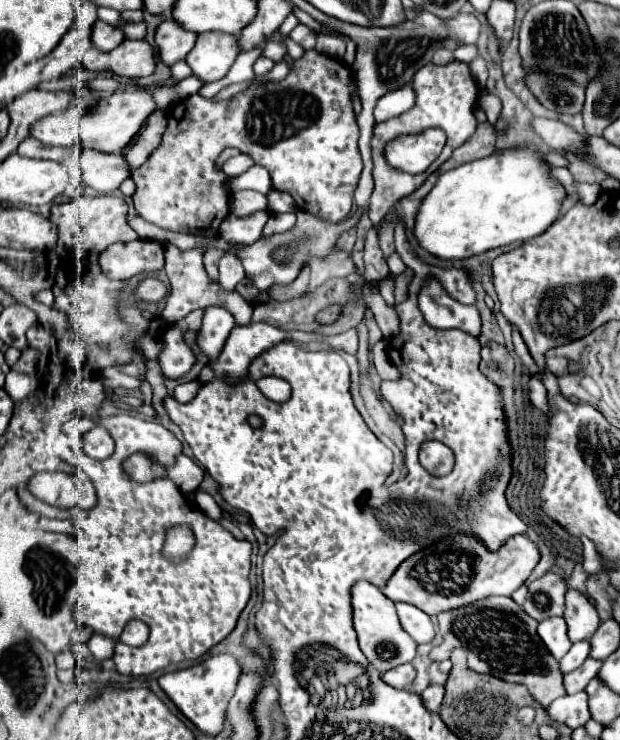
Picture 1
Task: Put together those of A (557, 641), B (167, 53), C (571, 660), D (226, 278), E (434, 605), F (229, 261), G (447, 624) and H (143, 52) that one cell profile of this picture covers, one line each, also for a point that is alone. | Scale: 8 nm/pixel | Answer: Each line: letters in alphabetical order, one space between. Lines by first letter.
A
B
C
D F
E
G
H

